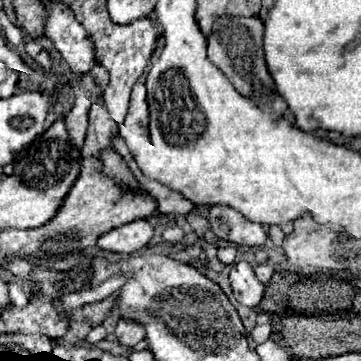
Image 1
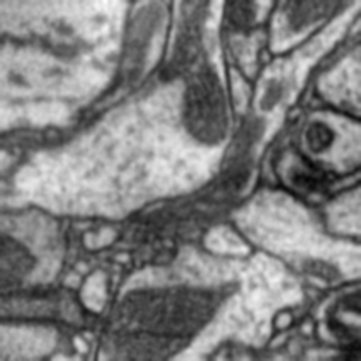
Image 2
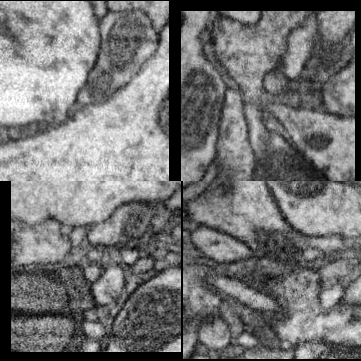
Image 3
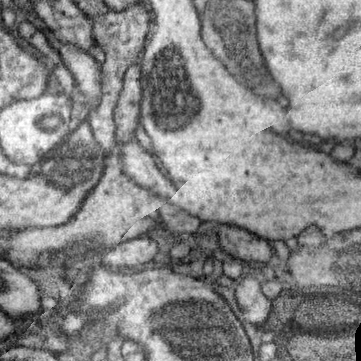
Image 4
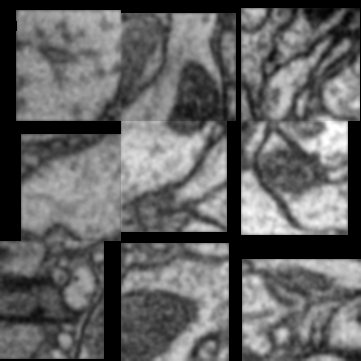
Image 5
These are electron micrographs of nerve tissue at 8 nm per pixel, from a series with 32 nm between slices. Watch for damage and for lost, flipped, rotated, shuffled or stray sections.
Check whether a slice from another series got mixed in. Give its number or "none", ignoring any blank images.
none

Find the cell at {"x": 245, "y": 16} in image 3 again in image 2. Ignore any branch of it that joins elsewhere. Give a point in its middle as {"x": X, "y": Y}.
{"x": 249, "y": 1}

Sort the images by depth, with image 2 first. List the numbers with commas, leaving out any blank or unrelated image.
2, 5, 4, 1, 3

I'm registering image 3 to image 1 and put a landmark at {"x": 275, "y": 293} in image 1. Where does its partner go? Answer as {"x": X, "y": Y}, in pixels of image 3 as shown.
{"x": 80, "y": 292}

